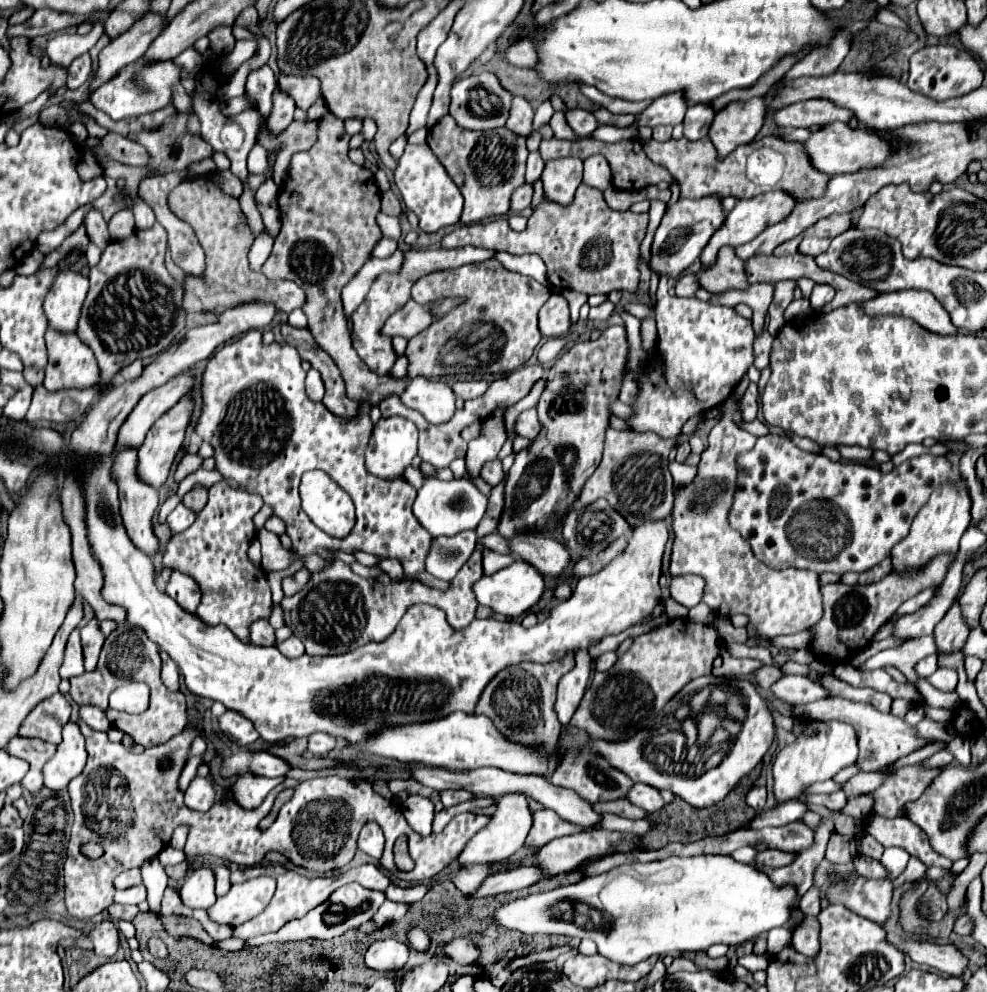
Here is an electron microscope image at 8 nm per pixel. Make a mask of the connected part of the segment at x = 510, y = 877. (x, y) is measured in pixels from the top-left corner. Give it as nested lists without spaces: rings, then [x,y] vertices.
[[[524,865],[520,869],[512,869],[508,873],[490,877],[488,883],[484,883],[480,887],[480,893],[476,893],[476,897],[488,897],[488,895],[498,895],[498,893],[510,893],[510,891],[526,889],[526,887],[542,881],[544,877],[548,877],[548,875],[542,873],[542,869],[538,865]]]

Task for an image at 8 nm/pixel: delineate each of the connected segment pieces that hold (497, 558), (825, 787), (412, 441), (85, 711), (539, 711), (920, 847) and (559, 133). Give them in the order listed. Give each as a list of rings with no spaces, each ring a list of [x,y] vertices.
[[[484,551],[484,575],[492,575],[502,567],[514,563],[512,555],[492,555],[492,551]]]
[[[824,781],[824,783],[814,783],[810,785],[808,789],[804,789],[804,795],[812,795],[812,793],[832,793],[832,791],[838,791],[840,785],[836,785],[834,781]]]
[[[382,417],[370,435],[370,441],[366,445],[366,469],[380,477],[380,479],[396,479],[402,477],[404,469],[410,465],[412,457],[418,455],[418,429],[412,425],[412,421],[404,417]]]
[[[82,705],[80,707],[80,719],[84,719],[96,731],[104,731],[106,733],[110,729],[110,721],[106,719],[104,711],[98,709],[98,707],[92,707],[92,705]]]
[[[572,653],[564,655],[560,661],[552,661],[546,665],[528,661],[508,665],[508,669],[496,673],[484,687],[484,693],[480,695],[474,713],[490,717],[496,729],[506,733],[506,737],[512,737],[512,741],[520,741],[520,745],[540,745],[540,741],[548,741],[548,745],[552,745],[552,741],[556,741],[556,733],[560,733],[562,729],[552,709],[556,701],[556,685],[560,677],[572,669],[574,669]]]
[[[872,817],[866,821],[864,829],[884,847],[900,847],[912,857],[918,857],[926,867],[950,869],[952,861],[940,857],[924,837],[922,829],[916,829],[908,817],[896,817],[896,821],[884,821],[882,817]]]
[[[556,111],[550,119],[549,125],[551,126],[556,138],[570,141],[578,140],[571,127],[568,125],[564,112]]]

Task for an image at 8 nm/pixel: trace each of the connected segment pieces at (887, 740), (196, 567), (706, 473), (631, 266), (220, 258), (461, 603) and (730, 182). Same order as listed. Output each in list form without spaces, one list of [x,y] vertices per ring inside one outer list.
[[[828,697],[824,701],[790,707],[790,715],[798,717],[800,721],[806,721],[806,719],[840,719],[846,723],[854,723],[854,729],[858,733],[858,745],[860,745],[858,763],[860,763],[862,771],[876,771],[882,765],[892,763],[904,755],[910,755],[910,753],[918,751],[918,749],[922,749],[934,741],[934,739],[922,739],[918,735],[916,727],[908,725],[900,717],[894,717],[890,713],[888,715],[880,713],[868,703],[856,703],[856,701],[842,699],[842,697]]]
[[[220,481],[208,489],[208,503],[206,507],[196,515],[196,521],[182,533],[174,533],[170,541],[164,547],[162,567],[170,571],[180,571],[188,577],[192,577],[202,591],[200,605],[196,609],[196,615],[208,623],[208,625],[226,625],[242,643],[250,643],[250,625],[258,619],[268,619],[272,613],[272,593],[268,579],[260,565],[254,565],[248,559],[248,547],[256,539],[256,527],[254,527],[254,515],[264,505],[262,497],[256,493],[248,493],[244,489],[232,489],[226,481]]]
[[[728,397],[720,407],[722,419],[708,435],[708,449],[702,453],[696,479],[674,493],[672,509],[672,527],[674,527],[674,545],[672,545],[672,563],[670,573],[694,573],[706,579],[704,603],[716,615],[748,615],[750,627],[748,633],[756,633],[768,639],[778,635],[792,635],[802,629],[812,629],[824,615],[822,595],[818,573],[802,569],[768,569],[764,563],[756,561],[750,545],[728,525],[728,509],[732,505],[732,493],[736,489],[736,455],[752,449],[758,437],[746,433],[738,427],[740,409],[738,403]]]
[[[580,185],[576,191],[576,199],[568,209],[560,209],[560,205],[542,203],[528,219],[524,231],[516,233],[510,229],[506,219],[494,219],[484,223],[462,225],[452,233],[444,235],[442,249],[456,249],[464,245],[506,251],[512,255],[534,253],[542,257],[548,269],[548,281],[558,289],[574,289],[586,295],[610,291],[636,291],[638,287],[638,247],[646,235],[648,213],[632,213],[632,211],[612,211],[600,189]]]
[[[198,177],[194,181],[182,181],[168,195],[168,207],[178,219],[186,221],[194,229],[194,233],[198,237],[198,243],[206,251],[206,275],[204,275],[204,281],[200,281],[198,277],[186,277],[186,283],[184,283],[184,289],[192,291],[204,303],[206,309],[212,309],[216,305],[222,305],[222,307],[240,305],[244,301],[260,299],[260,301],[272,301],[280,311],[290,313],[290,311],[294,311],[294,309],[298,309],[298,307],[302,307],[306,303],[304,291],[294,281],[268,281],[262,273],[256,273],[256,271],[250,269],[248,251],[252,247],[254,237],[252,237],[250,229],[246,227],[246,217],[240,211],[240,203],[234,197],[228,197],[228,195],[224,197],[222,191],[212,181],[208,181],[208,177]]]
[[[478,547],[472,557],[464,563],[458,575],[452,579],[450,587],[440,591],[414,579],[402,579],[398,583],[380,583],[378,579],[362,579],[342,561],[328,563],[322,571],[312,573],[308,585],[292,595],[284,597],[282,611],[286,625],[304,643],[308,655],[340,655],[354,647],[366,645],[370,641],[384,641],[398,625],[408,607],[416,603],[428,603],[446,613],[448,623],[454,629],[466,627],[476,613],[476,599],[472,597],[472,581],[482,575],[482,547]]]
[[[704,137],[704,141],[670,139],[664,143],[650,139],[650,141],[644,141],[644,153],[658,165],[664,165],[680,181],[682,199],[702,199],[708,195],[718,195],[720,199],[730,197],[730,195],[736,199],[748,199],[752,195],[760,195],[766,191],[766,187],[754,185],[746,177],[746,157],[752,153],[752,143],[740,145],[740,149],[734,149],[724,161],[716,161],[716,149],[708,141],[708,137]]]

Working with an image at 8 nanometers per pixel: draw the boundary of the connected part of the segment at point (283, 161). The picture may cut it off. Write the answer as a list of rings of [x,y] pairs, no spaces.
[[[312,121],[312,123],[292,123],[282,135],[278,135],[274,141],[266,135],[264,127],[260,129],[258,133],[258,141],[266,147],[266,149],[276,149],[278,145],[282,145],[278,157],[276,157],[276,165],[274,165],[274,183],[278,185],[278,189],[282,187],[282,183],[286,181],[288,177],[288,165],[290,165],[290,159],[294,153],[298,151],[304,151],[304,149],[310,149],[310,145],[316,141],[316,127],[318,127],[318,121]]]

